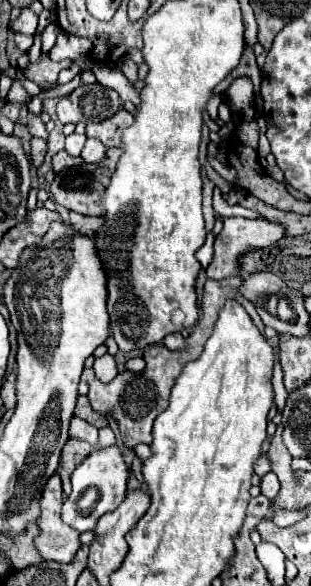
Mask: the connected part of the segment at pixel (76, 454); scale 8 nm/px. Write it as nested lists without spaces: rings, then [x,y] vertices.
[[[71,437],[63,451],[61,451],[61,463],[59,463],[59,475],[61,475],[61,481],[63,481],[63,493],[69,495],[71,493],[71,483],[69,483],[69,477],[73,473],[73,467],[77,467],[77,463],[81,463],[81,459],[85,457],[85,453],[89,451],[89,443],[87,441],[81,441],[77,437]]]

